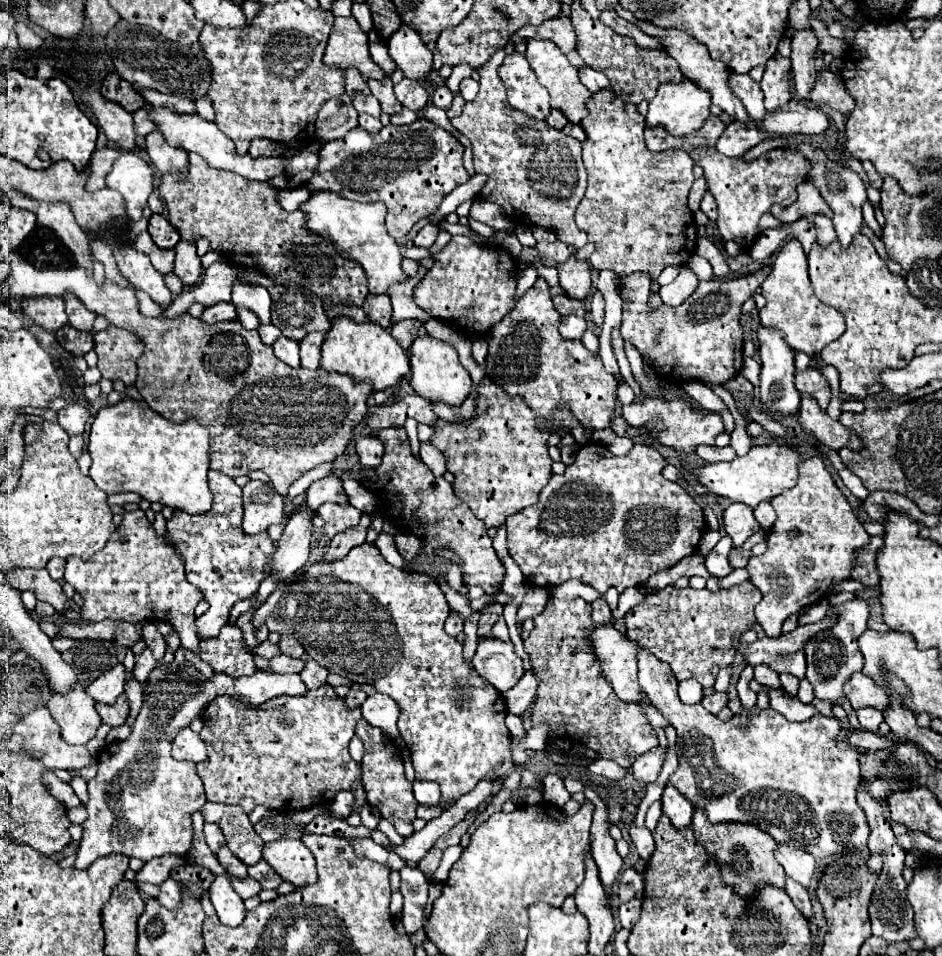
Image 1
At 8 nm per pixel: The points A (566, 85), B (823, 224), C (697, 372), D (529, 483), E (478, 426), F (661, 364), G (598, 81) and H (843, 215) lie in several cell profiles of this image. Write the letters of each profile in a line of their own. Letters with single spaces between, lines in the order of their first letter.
A
B
C F
D E
G
H

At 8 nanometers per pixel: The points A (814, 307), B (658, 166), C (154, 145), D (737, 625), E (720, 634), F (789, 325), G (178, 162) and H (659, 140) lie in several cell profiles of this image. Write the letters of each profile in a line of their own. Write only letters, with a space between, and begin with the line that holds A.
A F
B
C G
D E
H

